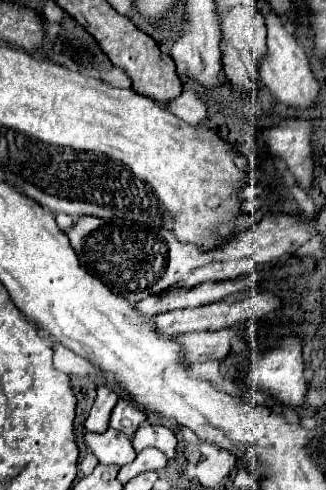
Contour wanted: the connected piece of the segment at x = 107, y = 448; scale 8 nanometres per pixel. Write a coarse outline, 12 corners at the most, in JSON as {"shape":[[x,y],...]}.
{"shape":[[87,432],[99,464],[125,466],[137,456],[123,432]]}

